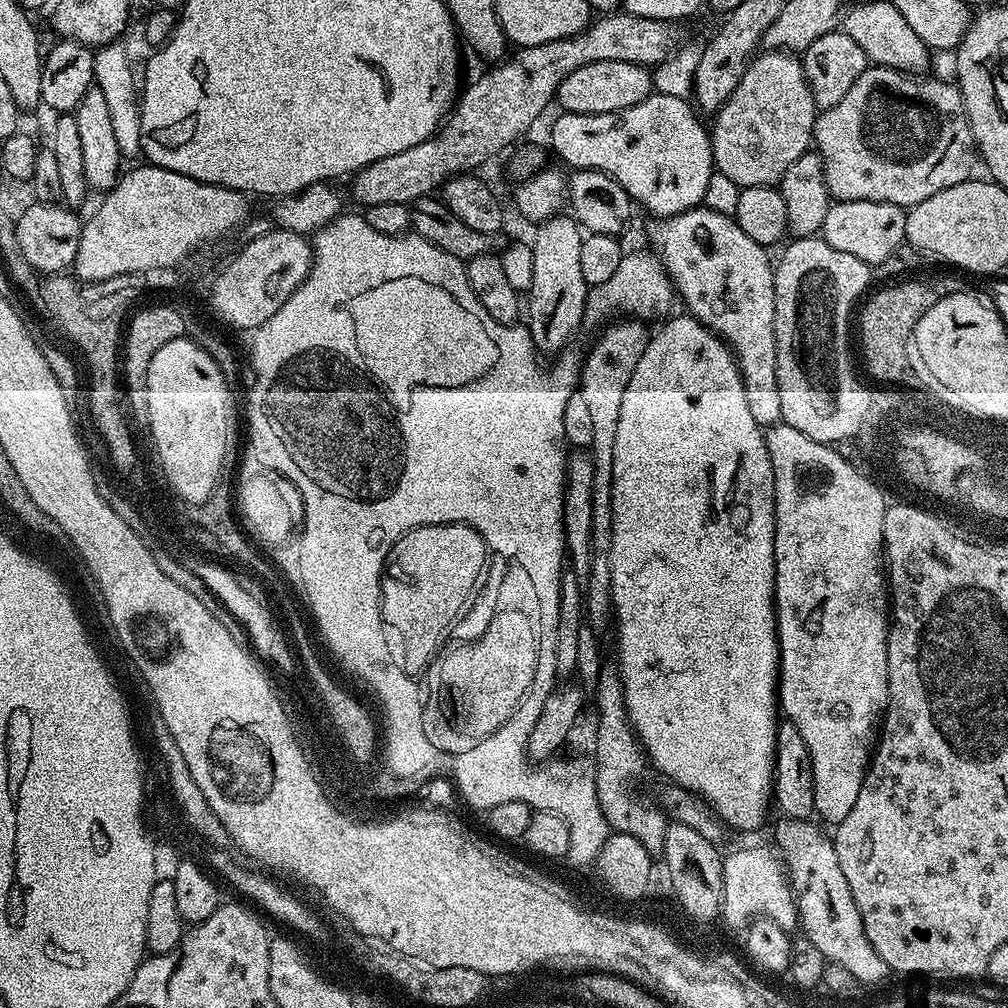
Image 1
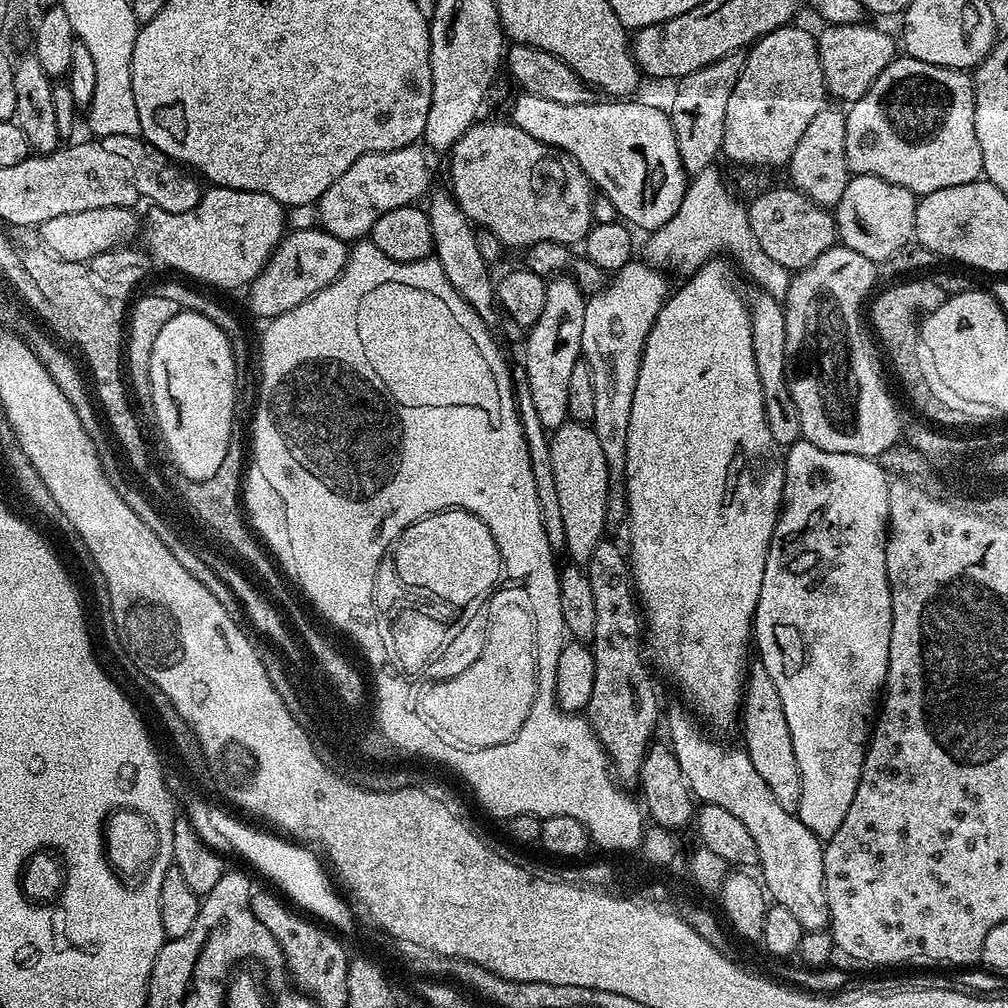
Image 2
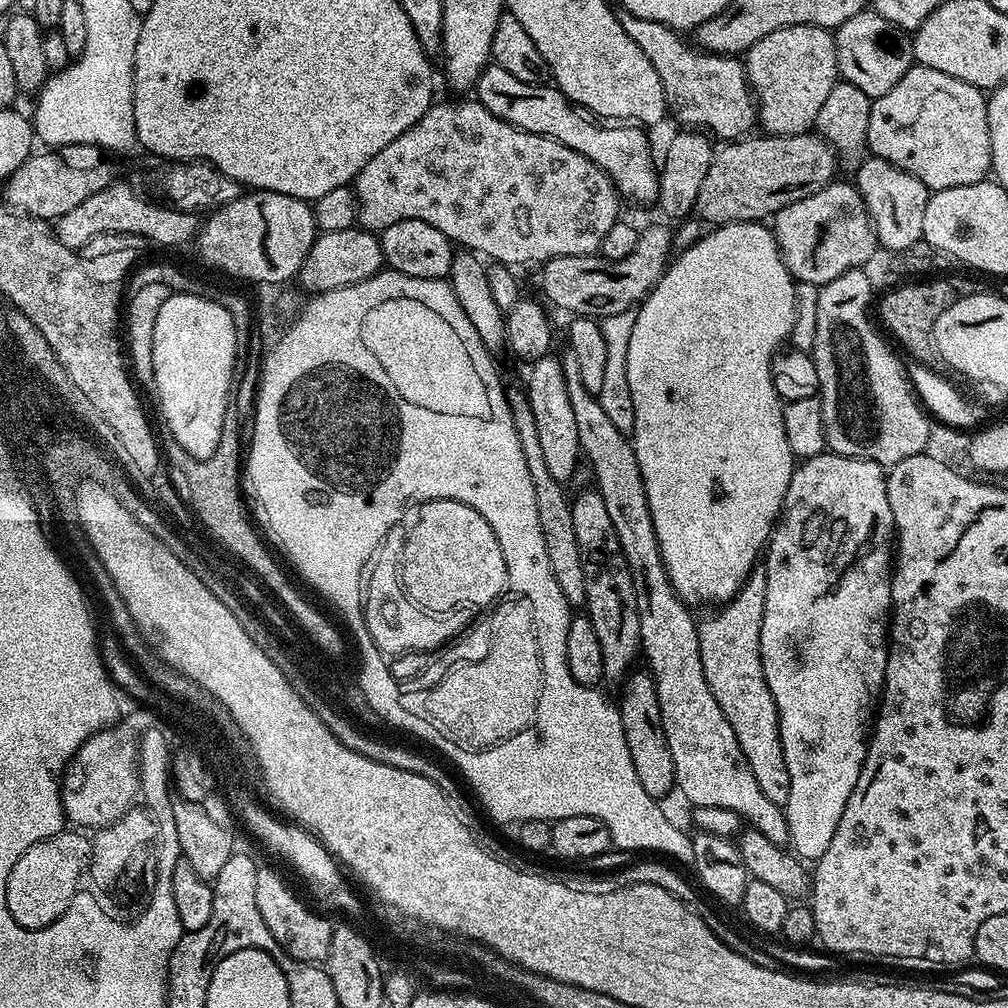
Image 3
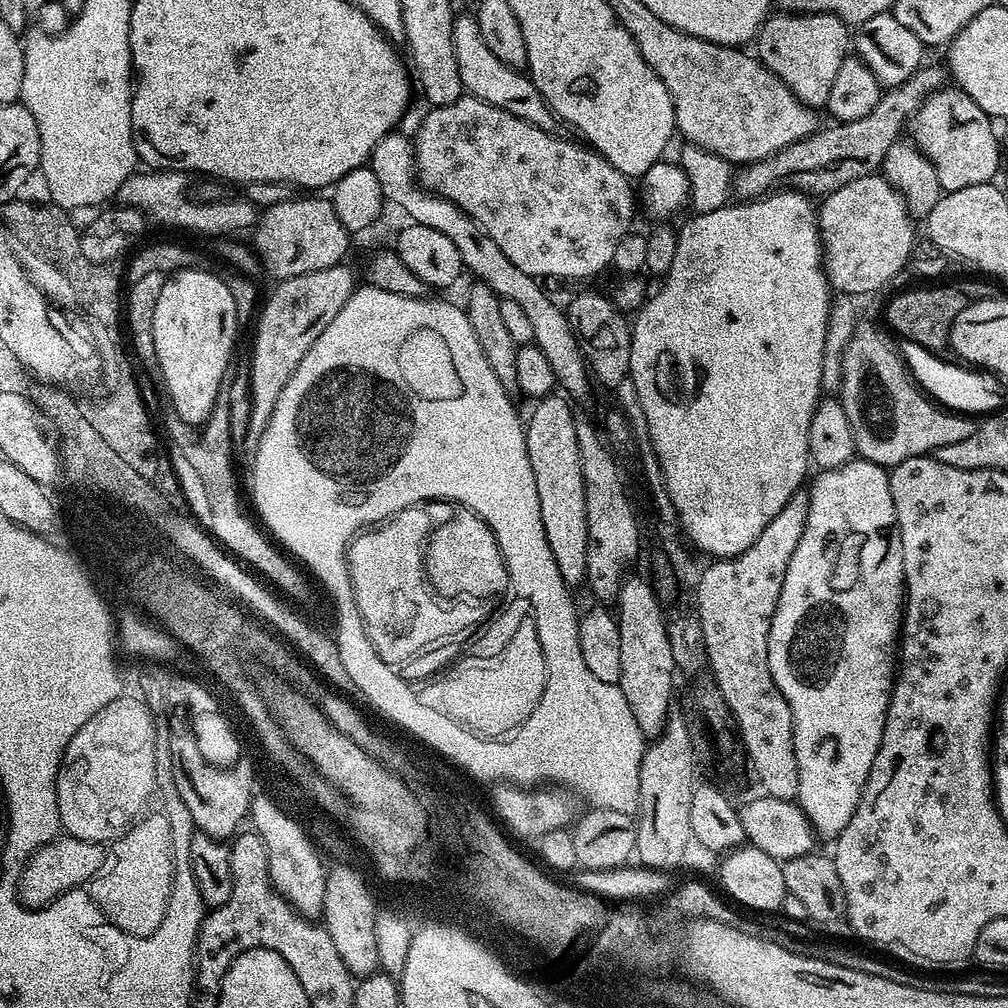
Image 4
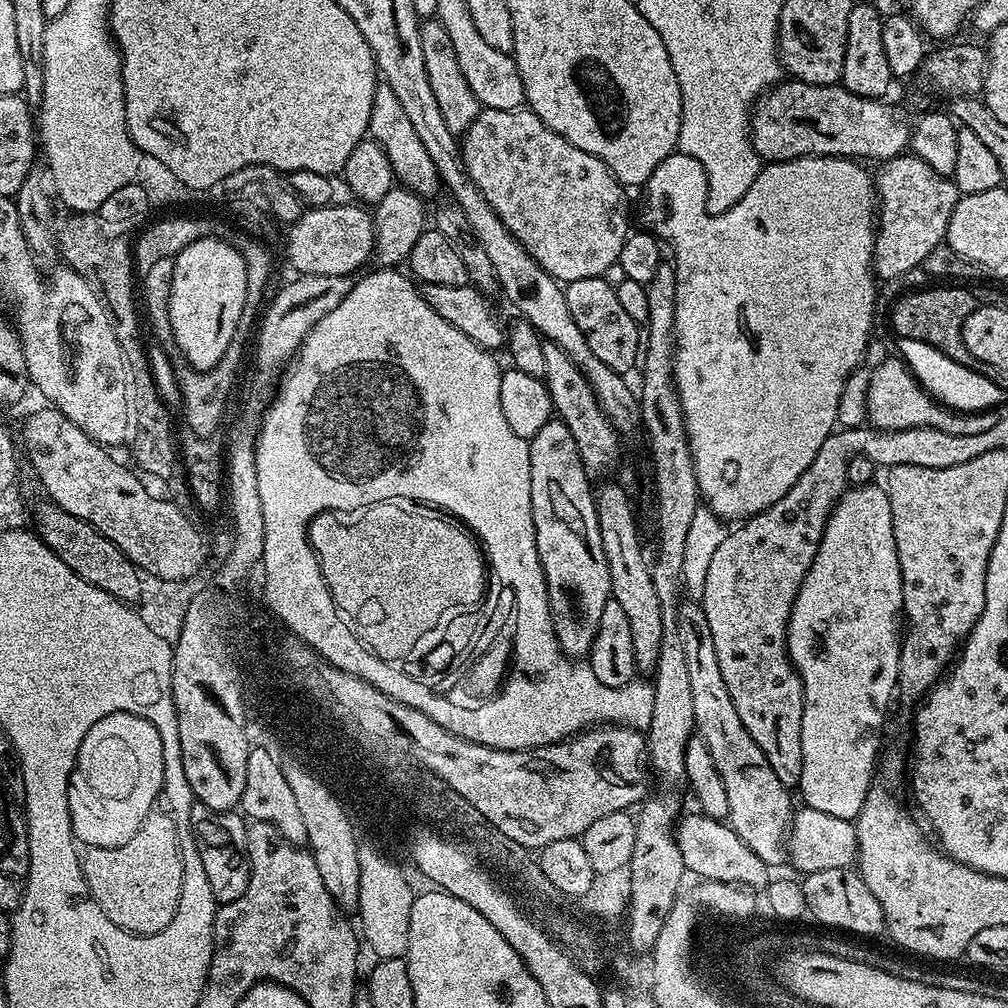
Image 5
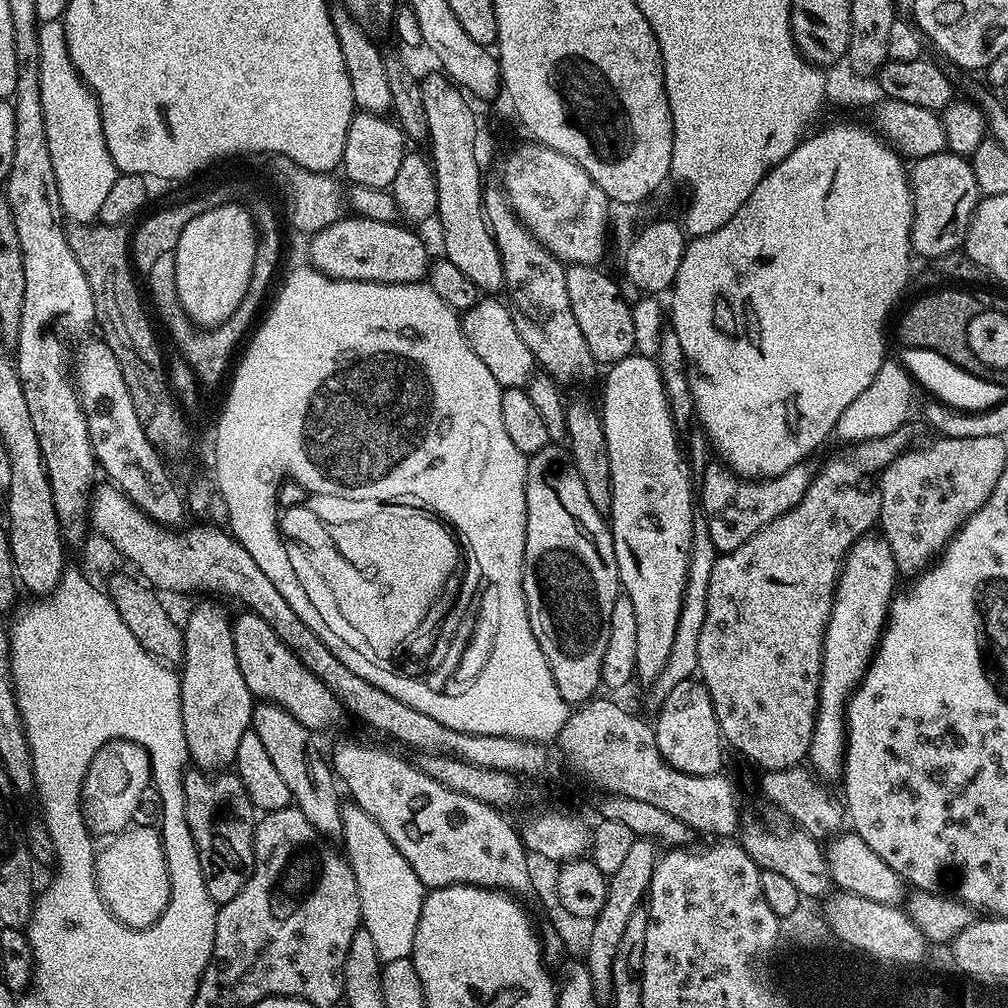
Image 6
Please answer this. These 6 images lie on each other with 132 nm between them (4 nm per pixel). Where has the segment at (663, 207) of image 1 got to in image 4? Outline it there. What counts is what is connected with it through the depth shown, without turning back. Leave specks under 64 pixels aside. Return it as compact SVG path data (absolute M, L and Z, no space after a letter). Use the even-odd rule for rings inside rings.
M457 15L453 22L454 55L457 59L458 74L461 75L461 86L469 96L478 98L490 106L498 106L542 130L552 132L557 117L545 104L542 94L534 86L534 82L523 71L506 66L506 62L498 62L494 53L482 42L482 34L478 30L475 15Z

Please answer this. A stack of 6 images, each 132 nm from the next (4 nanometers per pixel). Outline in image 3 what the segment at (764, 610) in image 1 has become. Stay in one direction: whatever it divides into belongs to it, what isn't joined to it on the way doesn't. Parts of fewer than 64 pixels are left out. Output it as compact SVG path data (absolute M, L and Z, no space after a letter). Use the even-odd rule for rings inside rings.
M764 222L721 224L713 227L712 231L694 242L694 246L683 249L679 255L665 268L652 293L635 309L634 330L630 334L630 346L626 350L626 378L630 382L630 398L634 398L634 430L630 439L634 454L638 458L638 470L642 470L646 502L650 502L650 518L654 522L662 562L674 590L689 606L696 606L699 600L704 604L712 604L708 606L722 606L732 599L734 593L744 585L744 579L752 575L757 567L772 529L780 519L792 471L798 463L797 457L793 456L790 450L790 442L786 442L784 404L776 393L777 381L772 371L773 359L778 350L785 347L796 321L797 281L788 273L784 259L780 256L775 232Z

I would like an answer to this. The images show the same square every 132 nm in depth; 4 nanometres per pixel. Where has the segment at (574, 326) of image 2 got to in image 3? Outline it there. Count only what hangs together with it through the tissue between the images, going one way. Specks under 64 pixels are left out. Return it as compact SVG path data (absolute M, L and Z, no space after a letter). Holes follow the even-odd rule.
M549 354L541 360L531 361L526 393L534 412L534 423L538 428L538 439L542 442L547 469L556 480L568 482L576 470L576 463L581 463L582 453L578 442L578 421L574 418L574 410L570 410L570 394L566 394L564 366L554 357Z

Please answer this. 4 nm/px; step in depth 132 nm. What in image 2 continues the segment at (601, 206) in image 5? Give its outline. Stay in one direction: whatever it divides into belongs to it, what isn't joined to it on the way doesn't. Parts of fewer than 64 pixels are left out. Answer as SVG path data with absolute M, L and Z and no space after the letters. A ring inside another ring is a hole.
M477 122L472 124L470 130L466 130L466 134L462 134L462 138L458 138L458 142L452 147L450 159L452 159L452 185L450 185L450 191L456 200L456 204L464 211L466 218L471 220L473 225L488 228L494 234L498 234L498 238L504 244L505 249L517 248L517 250L523 250L529 248L534 242L546 242L547 240L576 246L583 241L584 235L592 229L594 223L592 219L594 185L582 170L582 166L578 166L578 162L574 162L574 158L567 156L561 148L555 148L546 142L538 142L538 138L530 138L530 134L526 134L526 130L522 130L514 123L483 124L483 122ZM408 144L389 152L362 154L362 158L332 182L329 190L317 200L319 225L339 240L359 242L371 233L374 222L378 222L382 214L398 210L398 206L423 201L433 187L432 172L423 151L423 147Z

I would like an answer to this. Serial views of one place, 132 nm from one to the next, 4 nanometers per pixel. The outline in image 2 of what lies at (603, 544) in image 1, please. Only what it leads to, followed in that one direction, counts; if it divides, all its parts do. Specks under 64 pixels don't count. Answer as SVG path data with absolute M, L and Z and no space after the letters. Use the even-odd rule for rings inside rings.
M634 258L626 266L622 266L622 270L618 270L614 275L605 283L604 287L599 292L593 292L586 299L586 318L582 322L582 350L580 355L582 362L586 366L590 366L590 378L594 381L594 418L590 422L593 431L596 432L599 443L602 445L603 453L606 454L606 466L609 467L609 496L608 496L608 511L607 523L614 526L620 520L623 521L628 515L628 497L624 495L624 467L626 466L626 434L630 430L630 406L634 406L634 386L638 382L638 374L640 373L640 358L644 353L644 343L650 334L650 330L658 314L660 307L663 306L666 297L669 295L670 287L668 288L669 277L665 275L661 269L652 267L651 264L645 262L643 259Z

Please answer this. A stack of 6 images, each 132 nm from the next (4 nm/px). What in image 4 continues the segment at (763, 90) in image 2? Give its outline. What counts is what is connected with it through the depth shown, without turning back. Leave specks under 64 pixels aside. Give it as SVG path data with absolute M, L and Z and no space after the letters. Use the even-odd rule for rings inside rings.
M785 12L769 15L755 41L755 55L809 108L823 109L834 78L850 52L850 28L829 12Z

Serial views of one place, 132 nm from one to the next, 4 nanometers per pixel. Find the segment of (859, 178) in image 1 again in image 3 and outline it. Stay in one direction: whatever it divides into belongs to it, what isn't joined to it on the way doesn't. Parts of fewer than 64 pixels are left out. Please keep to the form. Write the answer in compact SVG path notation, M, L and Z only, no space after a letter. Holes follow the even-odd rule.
M913 63L912 68L906 70L906 74L902 74L902 78L898 78L894 90L890 90L886 94L882 94L873 99L872 109L870 110L870 126L868 127L868 143L866 148L871 155L882 158L886 162L890 162L894 166L898 166L902 170L914 174L914 178L921 180L932 192L941 192L954 186L970 186L971 184L976 184L992 172L992 147L990 146L988 102L985 93L981 91L981 89L970 86L970 82L962 82L958 78L950 78L950 74L942 74L942 70L934 70L925 64Z

